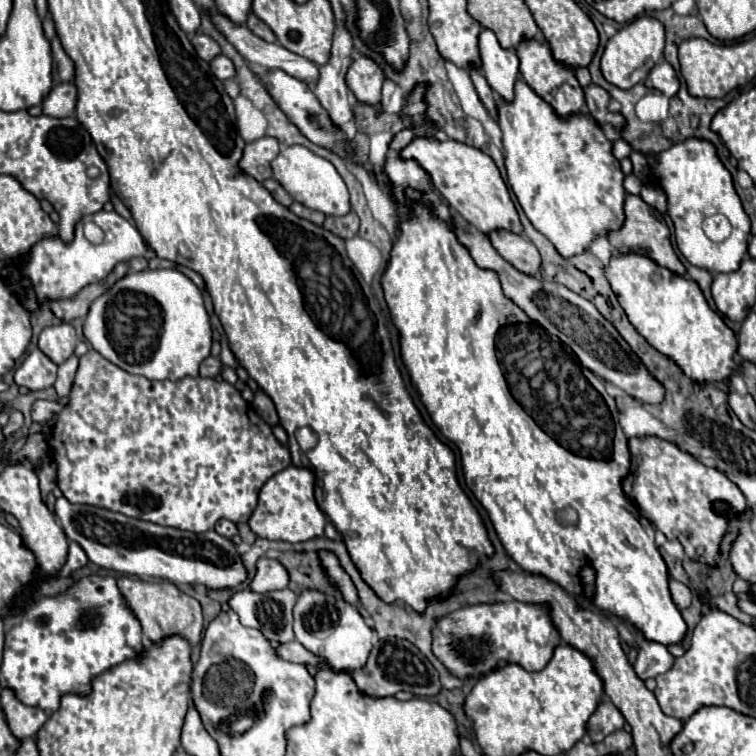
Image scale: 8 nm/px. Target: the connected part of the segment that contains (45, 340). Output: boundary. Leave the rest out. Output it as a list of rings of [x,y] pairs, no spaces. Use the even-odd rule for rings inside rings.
[[[68,322],[44,328],[38,338],[38,348],[56,364],[68,360],[74,354],[74,346],[76,346],[76,332]]]

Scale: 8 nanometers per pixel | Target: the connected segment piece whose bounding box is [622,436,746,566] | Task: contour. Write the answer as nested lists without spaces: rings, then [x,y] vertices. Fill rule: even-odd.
[[[658,436],[630,438],[630,476],[622,480],[626,496],[638,506],[638,512],[646,516],[660,532],[670,540],[680,540],[684,552],[692,560],[714,566],[718,562],[718,548],[726,532],[728,518],[744,512],[746,498],[740,488],[730,482],[722,472],[700,464],[692,454],[682,452],[676,444],[662,440]],[[714,500],[730,504],[728,516],[716,514],[712,508]],[[690,532],[690,536],[684,536]]]

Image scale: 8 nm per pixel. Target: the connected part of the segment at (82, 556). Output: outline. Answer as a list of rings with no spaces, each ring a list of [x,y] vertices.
[[[72,540],[68,542],[68,556],[66,556],[66,564],[60,568],[62,576],[70,576],[72,572],[76,572],[78,568],[88,564],[88,556],[86,552],[82,552],[82,548],[78,548],[78,544],[74,544]]]

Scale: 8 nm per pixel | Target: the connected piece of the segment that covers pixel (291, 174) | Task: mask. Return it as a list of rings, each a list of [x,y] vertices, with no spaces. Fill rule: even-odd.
[[[284,146],[280,154],[274,158],[272,170],[274,170],[274,178],[282,184],[282,188],[306,208],[318,210],[326,216],[344,216],[350,212],[348,190],[344,180],[340,178],[332,162],[316,156],[306,146]]]

